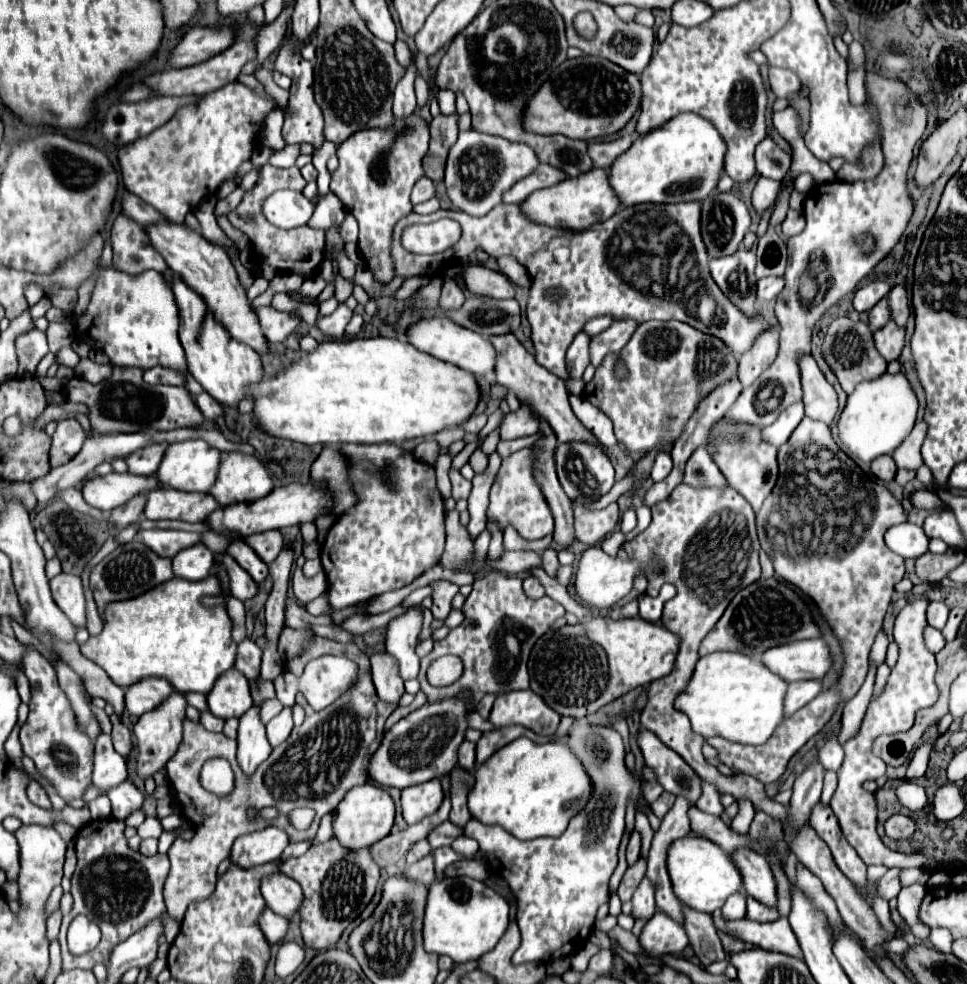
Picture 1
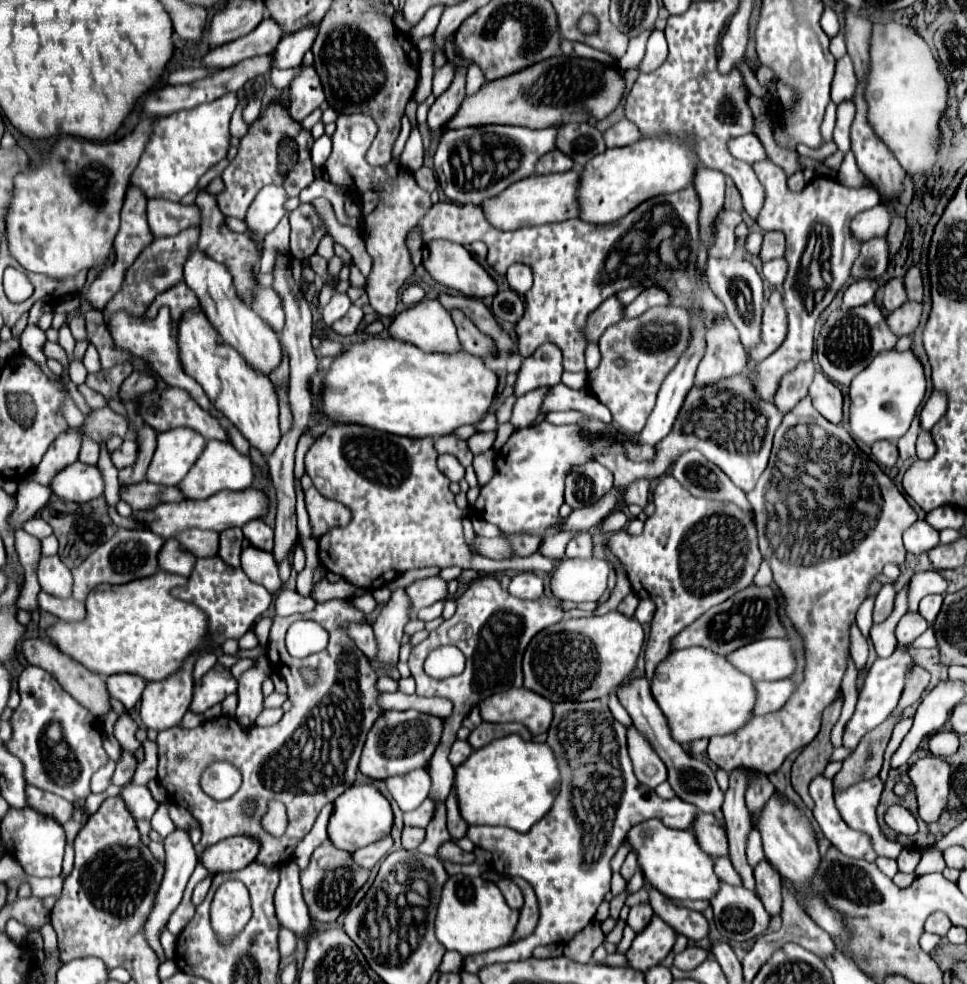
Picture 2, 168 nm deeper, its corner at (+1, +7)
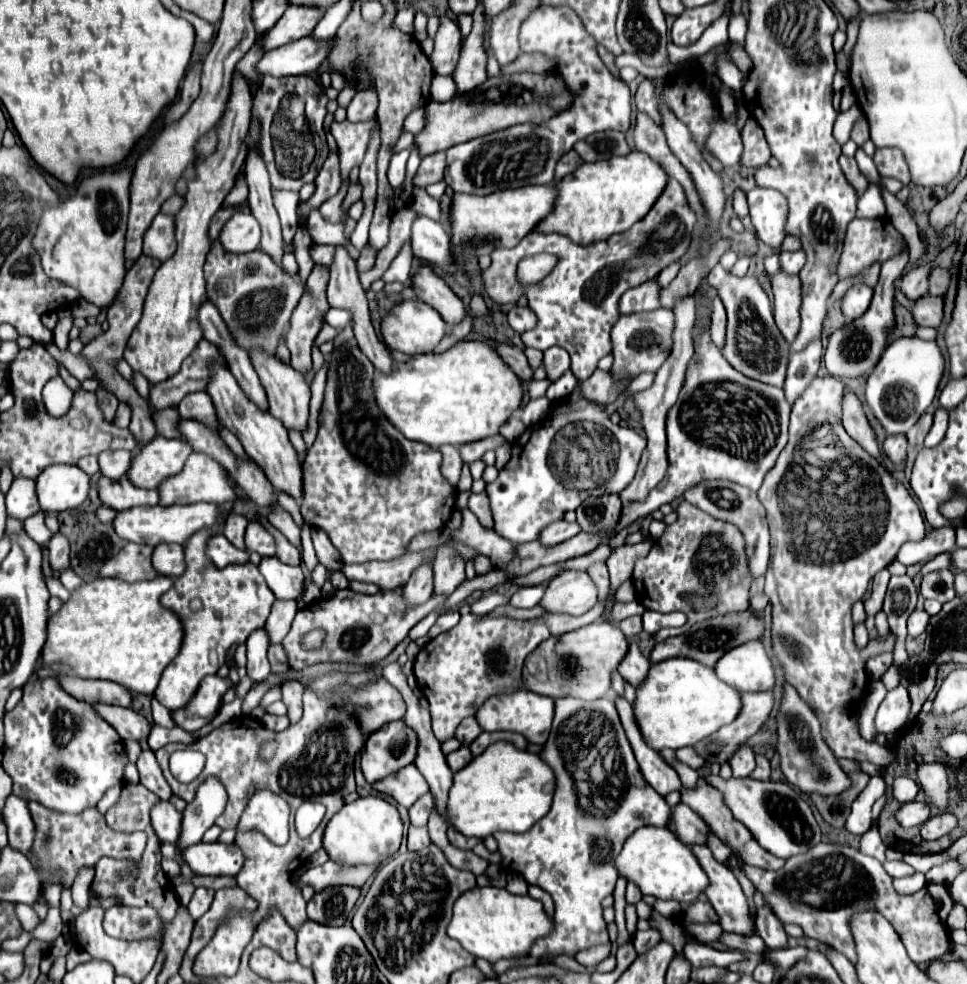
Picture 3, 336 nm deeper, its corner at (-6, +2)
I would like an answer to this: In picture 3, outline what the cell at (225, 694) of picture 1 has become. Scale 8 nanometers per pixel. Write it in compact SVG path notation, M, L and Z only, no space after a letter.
M218 674L206 676L200 682L200 690L196 690L196 698L192 698L192 702L184 706L184 710L176 710L176 714L172 714L174 722L188 732L202 728L216 716L222 704L222 696L228 692L230 686L230 678L220 678Z

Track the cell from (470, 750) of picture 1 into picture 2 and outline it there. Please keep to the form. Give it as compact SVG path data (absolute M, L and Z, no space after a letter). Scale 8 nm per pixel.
M455 741L453 747L451 747L451 753L449 753L449 761L453 767L461 765L469 755L471 755L471 745L467 741Z

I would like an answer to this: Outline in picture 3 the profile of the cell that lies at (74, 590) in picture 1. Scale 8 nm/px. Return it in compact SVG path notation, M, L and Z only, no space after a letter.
M54 534L54 538L48 544L48 552L50 552L50 566L54 572L62 574L64 570L70 568L70 560L68 560L68 540L62 534Z

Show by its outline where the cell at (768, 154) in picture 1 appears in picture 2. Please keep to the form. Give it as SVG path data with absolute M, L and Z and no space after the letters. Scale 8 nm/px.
M753 133L733 137L733 141L729 141L729 153L733 153L733 157L737 157L745 163L755 163L755 161L767 159L761 141Z

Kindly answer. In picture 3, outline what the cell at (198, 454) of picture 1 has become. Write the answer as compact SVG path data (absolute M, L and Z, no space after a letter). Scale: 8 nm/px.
M156 438L132 458L128 476L140 488L158 488L166 478L176 476L186 458L192 454L192 446L178 438Z

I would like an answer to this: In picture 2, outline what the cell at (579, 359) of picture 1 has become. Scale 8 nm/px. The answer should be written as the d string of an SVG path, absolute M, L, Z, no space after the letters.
M617 295L609 297L607 301L603 301L603 305L595 313L591 313L587 329L585 329L587 339L591 343L595 343L607 327L619 323L623 317L625 317L625 305L617 299Z

